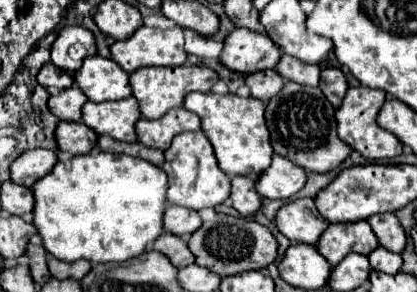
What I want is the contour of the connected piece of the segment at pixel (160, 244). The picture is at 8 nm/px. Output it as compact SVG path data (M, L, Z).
M163 233L161 237L157 237L155 249L165 253L171 259L171 263L177 267L187 267L187 265L195 263L195 255L189 251L185 239L181 239L173 233Z

